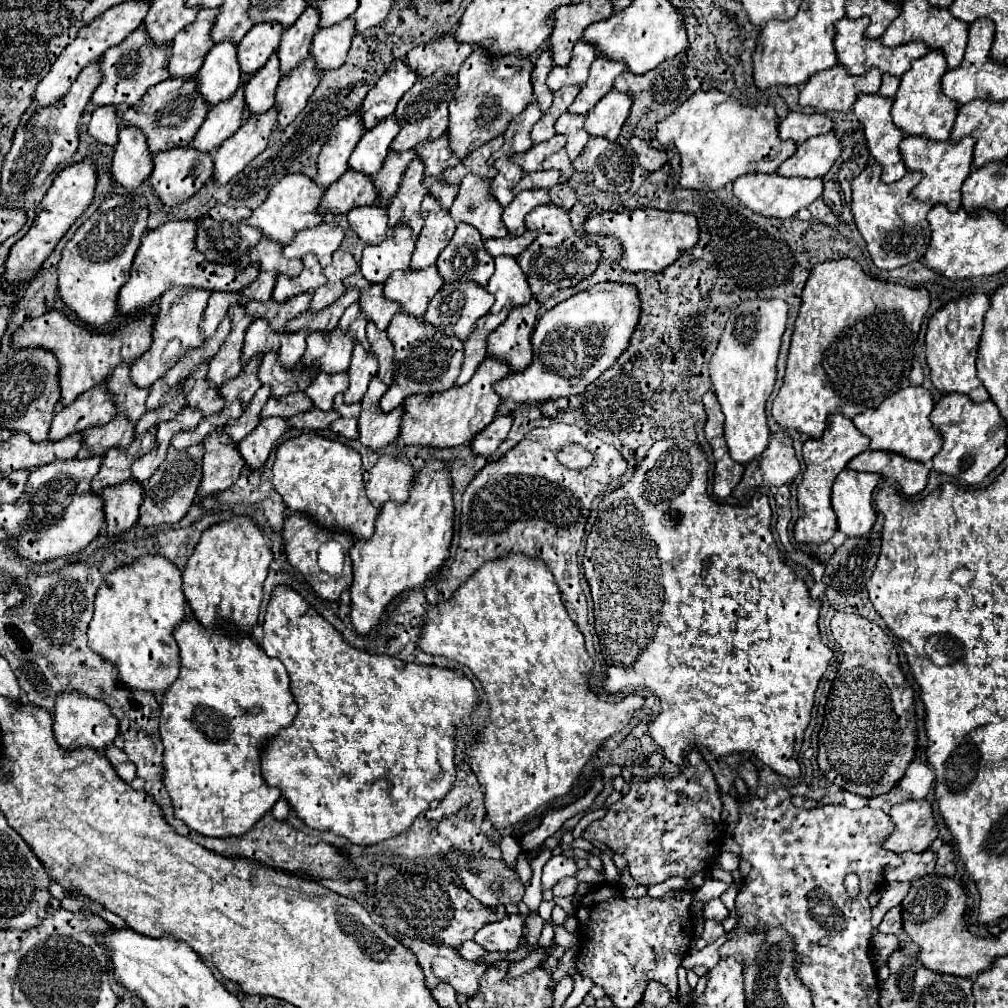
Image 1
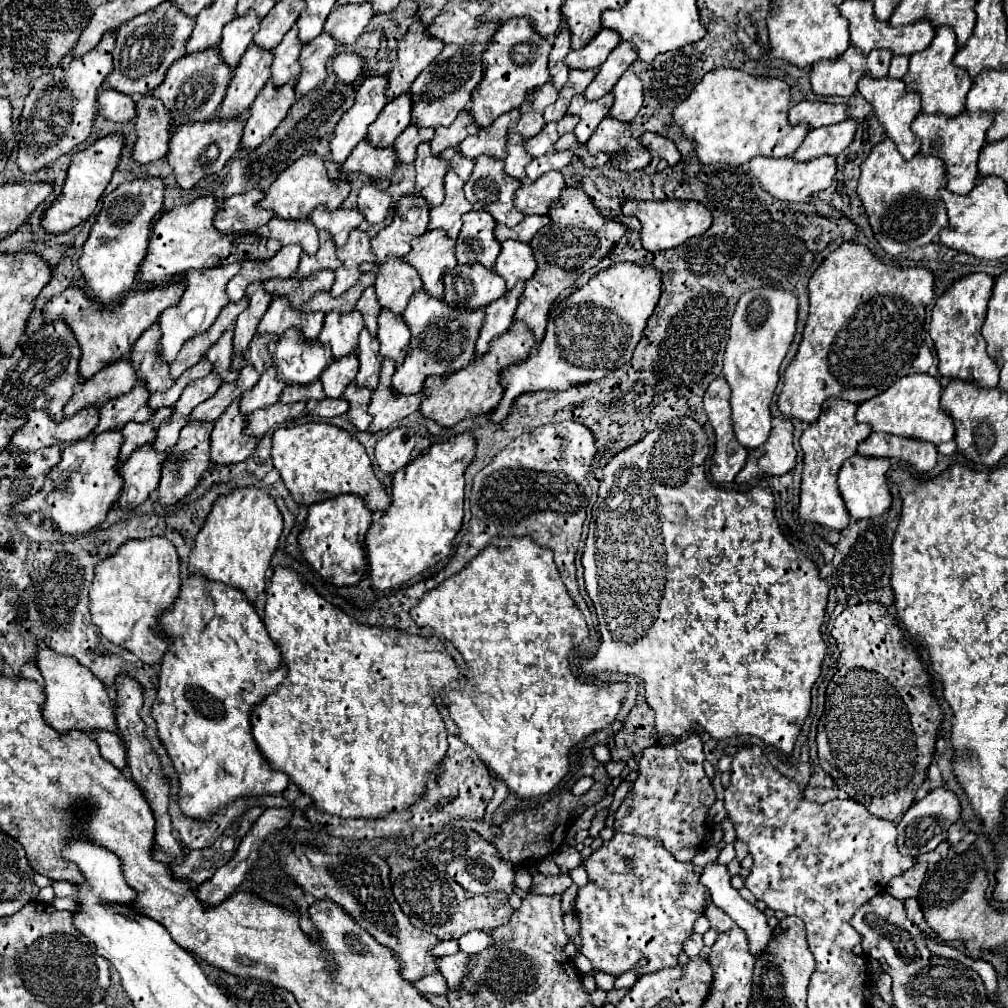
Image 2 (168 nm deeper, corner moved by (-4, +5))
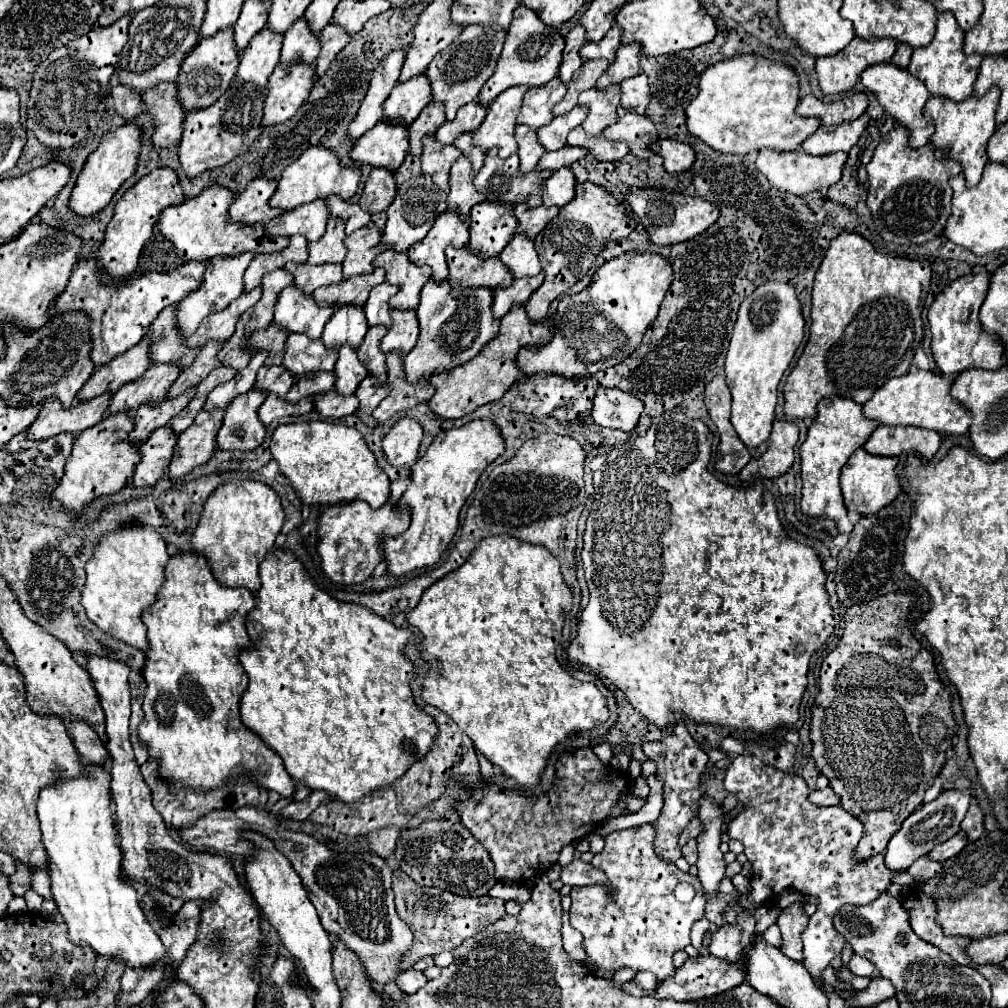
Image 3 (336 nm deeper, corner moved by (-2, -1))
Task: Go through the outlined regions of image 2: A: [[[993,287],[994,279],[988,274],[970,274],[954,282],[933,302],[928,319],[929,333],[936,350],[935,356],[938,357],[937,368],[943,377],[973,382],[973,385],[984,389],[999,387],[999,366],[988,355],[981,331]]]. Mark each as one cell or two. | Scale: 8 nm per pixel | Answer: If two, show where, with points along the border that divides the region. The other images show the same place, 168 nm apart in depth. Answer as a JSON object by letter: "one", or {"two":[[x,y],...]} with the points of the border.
{"A":"one"}

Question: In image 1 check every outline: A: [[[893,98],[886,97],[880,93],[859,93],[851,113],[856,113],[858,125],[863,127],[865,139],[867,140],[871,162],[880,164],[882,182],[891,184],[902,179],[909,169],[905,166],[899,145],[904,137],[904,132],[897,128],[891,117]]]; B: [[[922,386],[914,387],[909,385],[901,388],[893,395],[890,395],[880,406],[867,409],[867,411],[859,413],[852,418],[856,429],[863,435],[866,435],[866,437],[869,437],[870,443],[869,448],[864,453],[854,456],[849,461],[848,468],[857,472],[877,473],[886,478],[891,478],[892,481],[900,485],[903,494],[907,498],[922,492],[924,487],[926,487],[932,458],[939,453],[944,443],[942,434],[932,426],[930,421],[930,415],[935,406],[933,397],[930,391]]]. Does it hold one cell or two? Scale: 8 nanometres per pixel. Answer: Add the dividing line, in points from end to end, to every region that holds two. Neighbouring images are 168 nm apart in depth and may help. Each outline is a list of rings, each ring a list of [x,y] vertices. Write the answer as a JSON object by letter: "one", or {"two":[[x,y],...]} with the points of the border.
{"A":"one","B":{"two":[[868,448],[871,450],[896,452],[929,465]]}}

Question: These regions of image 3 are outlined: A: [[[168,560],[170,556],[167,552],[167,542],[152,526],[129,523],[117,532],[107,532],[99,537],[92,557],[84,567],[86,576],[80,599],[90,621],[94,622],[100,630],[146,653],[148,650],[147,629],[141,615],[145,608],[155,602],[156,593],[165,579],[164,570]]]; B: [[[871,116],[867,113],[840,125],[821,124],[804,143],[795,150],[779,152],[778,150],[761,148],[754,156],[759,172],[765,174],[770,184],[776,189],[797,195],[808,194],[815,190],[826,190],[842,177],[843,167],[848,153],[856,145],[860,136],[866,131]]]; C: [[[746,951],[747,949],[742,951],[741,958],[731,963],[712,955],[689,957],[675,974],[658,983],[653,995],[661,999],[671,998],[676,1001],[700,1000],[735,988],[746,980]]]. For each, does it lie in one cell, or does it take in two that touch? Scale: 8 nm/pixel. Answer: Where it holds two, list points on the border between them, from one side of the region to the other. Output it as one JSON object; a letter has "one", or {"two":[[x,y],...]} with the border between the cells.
{"A":"one","B":{"two":[[802,145],[807,152],[813,155],[838,150],[847,153]]},"C":"one"}

